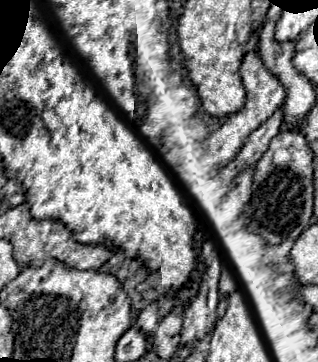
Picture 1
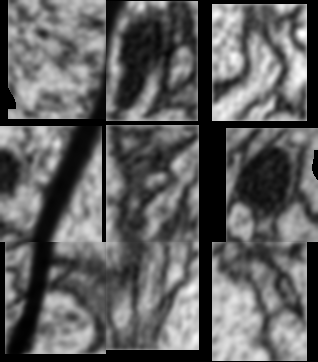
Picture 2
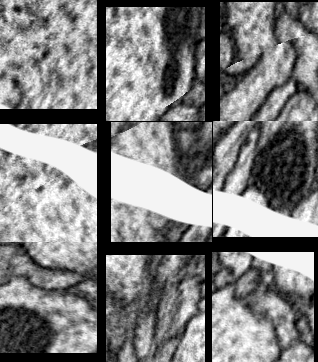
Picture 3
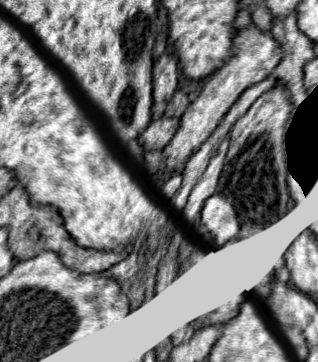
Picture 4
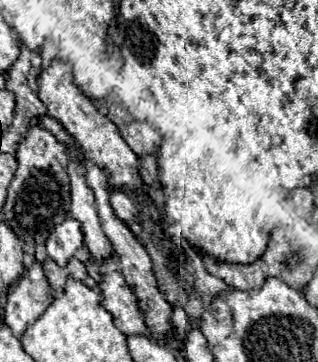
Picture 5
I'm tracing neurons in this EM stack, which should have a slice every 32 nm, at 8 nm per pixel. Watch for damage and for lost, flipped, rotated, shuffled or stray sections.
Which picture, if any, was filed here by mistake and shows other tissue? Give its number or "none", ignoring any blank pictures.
none

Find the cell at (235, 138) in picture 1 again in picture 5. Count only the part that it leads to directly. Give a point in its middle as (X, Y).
(102, 142)

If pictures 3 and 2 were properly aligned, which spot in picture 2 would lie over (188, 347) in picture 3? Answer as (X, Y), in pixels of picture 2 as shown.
(173, 322)

